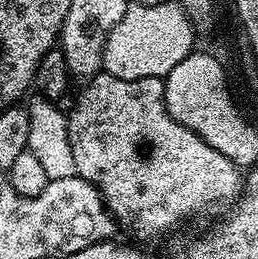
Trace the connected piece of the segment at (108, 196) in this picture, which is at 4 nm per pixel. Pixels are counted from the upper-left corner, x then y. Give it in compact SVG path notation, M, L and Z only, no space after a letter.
M100 72L84 86L87 87L80 92L75 107L66 115L76 175L98 188L111 217L133 237L151 242L177 229L179 222L187 222L214 206L231 204L238 199L241 193L240 167L169 114L163 78L125 80Z

